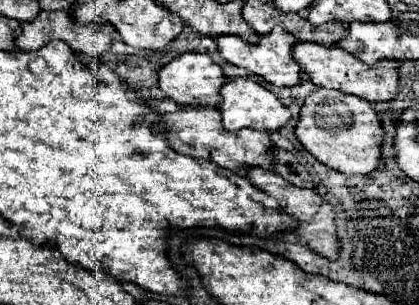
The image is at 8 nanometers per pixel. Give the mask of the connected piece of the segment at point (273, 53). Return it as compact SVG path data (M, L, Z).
M273 28L273 32L259 36L259 44L249 44L239 36L217 36L215 42L223 60L261 76L275 86L295 86L301 82L301 70L297 68L297 62L291 58L291 46L297 42L297 38L285 32L285 28Z

